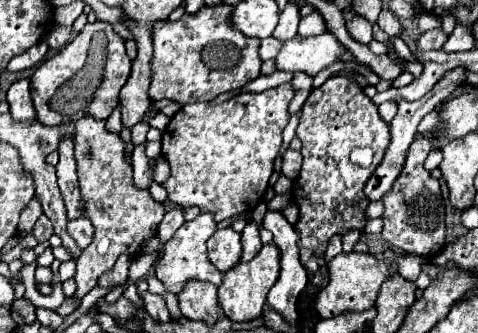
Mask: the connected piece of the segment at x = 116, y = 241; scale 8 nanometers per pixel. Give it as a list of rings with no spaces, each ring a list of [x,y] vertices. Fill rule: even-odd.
[[[91,116],[77,120],[73,142],[85,216],[93,220],[95,226],[93,242],[77,260],[77,290],[73,298],[81,300],[91,288],[97,286],[97,278],[113,268],[121,254],[129,254],[131,258],[141,256],[143,242],[157,234],[157,226],[165,216],[165,208],[149,196],[149,190],[137,190],[133,186],[133,168],[131,162],[127,162],[123,156],[125,144],[119,134],[105,130],[103,120],[93,120]]]

